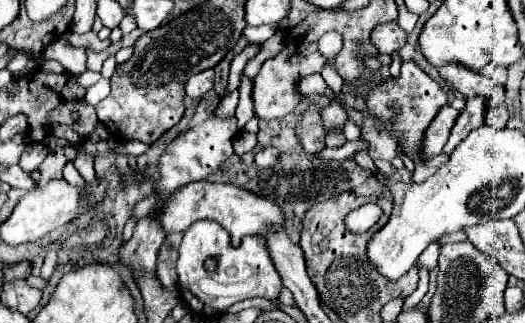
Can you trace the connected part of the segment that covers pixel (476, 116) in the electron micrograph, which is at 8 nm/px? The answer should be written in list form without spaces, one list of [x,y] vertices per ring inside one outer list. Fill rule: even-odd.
[[[467,98],[467,106],[463,108],[463,112],[459,114],[453,130],[451,130],[451,136],[449,136],[449,142],[445,144],[443,152],[449,156],[457,144],[467,138],[467,134],[475,128],[479,128],[483,124],[483,110],[485,110],[485,102],[483,98]]]

